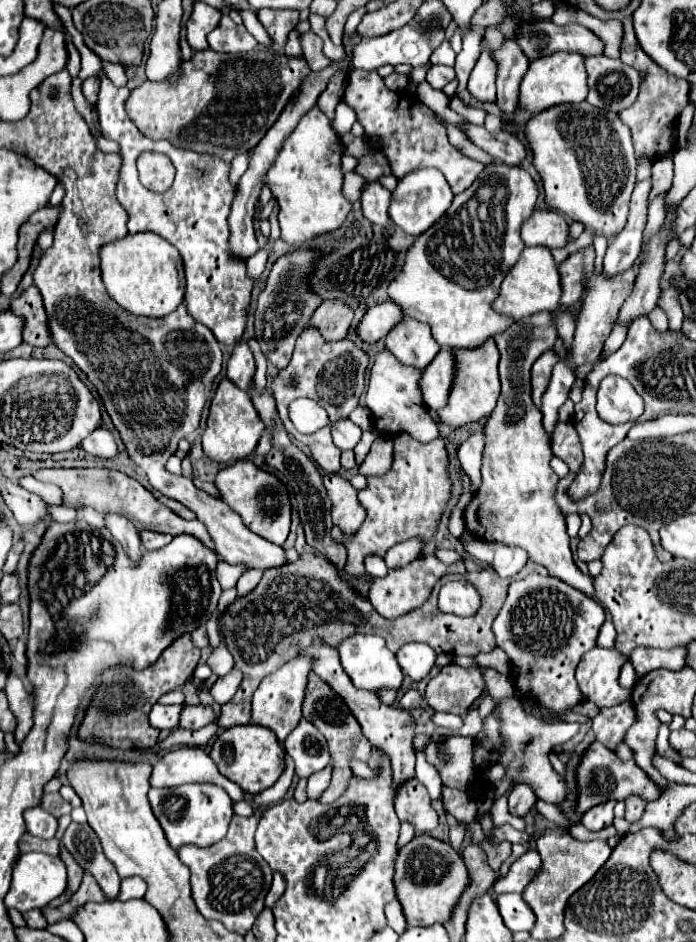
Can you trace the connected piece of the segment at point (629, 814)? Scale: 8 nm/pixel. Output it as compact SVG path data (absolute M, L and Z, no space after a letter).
M630 796L630 800L626 802L626 820L628 822L638 822L644 808L646 808L646 800L642 800L638 796Z

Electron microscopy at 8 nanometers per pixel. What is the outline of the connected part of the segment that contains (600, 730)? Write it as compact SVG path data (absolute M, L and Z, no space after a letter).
M624 702L612 708L602 708L598 716L592 718L592 730L596 734L596 740L602 742L606 748L616 750L618 744L624 742L624 736L630 726L636 722L636 708L634 704Z

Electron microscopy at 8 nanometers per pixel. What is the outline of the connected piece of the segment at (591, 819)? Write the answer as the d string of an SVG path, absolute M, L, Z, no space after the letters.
M606 802L590 808L590 812L580 818L580 824L588 830L602 830L610 826L614 822L614 804L616 802Z

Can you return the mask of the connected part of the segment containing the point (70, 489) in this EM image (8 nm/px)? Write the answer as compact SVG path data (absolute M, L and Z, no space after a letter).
M42 468L42 470L36 470L32 476L40 482L56 484L62 490L62 506L76 508L76 510L90 506L102 514L106 514L106 512L122 514L138 530L164 532L164 534L172 534L172 536L192 534L192 536L198 536L198 540L202 540L208 548L214 548L210 544L210 536L206 536L206 526L202 526L202 522L182 520L180 516L170 512L170 508L166 508L164 504L158 504L158 500L154 498L154 494L150 490L146 490L140 482L126 476L124 472L104 470L104 468Z

